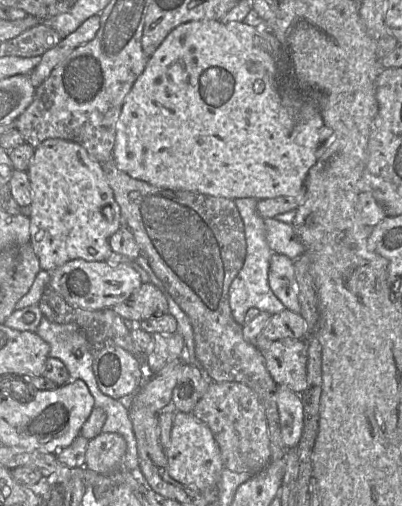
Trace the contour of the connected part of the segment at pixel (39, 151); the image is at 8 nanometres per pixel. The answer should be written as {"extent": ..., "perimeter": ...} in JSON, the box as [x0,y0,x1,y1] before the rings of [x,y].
{"extent":[27,138,120,271],"perimeter":[[[48,138],[41,142],[34,150],[30,159],[27,174],[30,182],[31,204],[30,204],[30,244],[39,259],[39,265],[42,270],[53,271],[73,259],[83,259],[86,261],[106,261],[113,252],[109,245],[109,238],[120,228],[120,207],[114,198],[113,191],[108,184],[102,163],[90,158],[86,149],[81,145],[60,138]]]}

